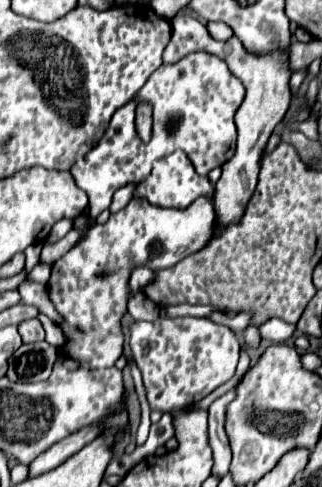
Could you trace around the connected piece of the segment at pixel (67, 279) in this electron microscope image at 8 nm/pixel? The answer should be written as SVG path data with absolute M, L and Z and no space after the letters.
M133 198L123 210L111 214L105 224L91 226L83 238L51 268L47 282L49 298L55 310L63 316L61 330L65 344L57 348L59 356L79 360L89 368L111 368L123 354L125 334L121 318L129 302L129 278L135 270L135 256L147 256L149 270L171 268L191 252L201 250L213 236L215 210L211 200L195 200L195 204L175 210Z

